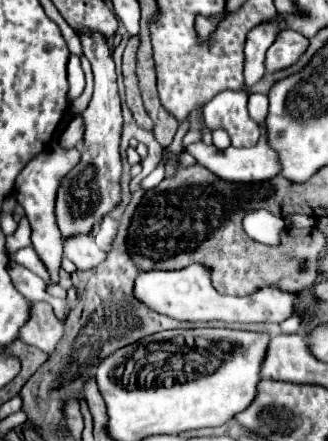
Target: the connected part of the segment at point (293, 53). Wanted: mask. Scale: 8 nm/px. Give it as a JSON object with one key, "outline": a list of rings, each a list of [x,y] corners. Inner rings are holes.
{"outline":[[[281,30],[265,56],[265,72],[273,74],[293,66],[309,48],[309,40],[295,30]]]}

